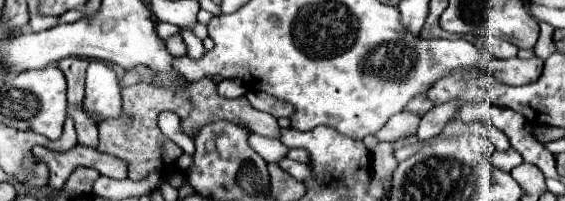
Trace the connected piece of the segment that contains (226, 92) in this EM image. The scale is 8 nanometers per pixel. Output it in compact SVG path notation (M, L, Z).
M225 79L223 83L217 85L217 93L219 97L235 99L235 97L243 97L245 89L243 89L243 83L239 83L239 79Z

